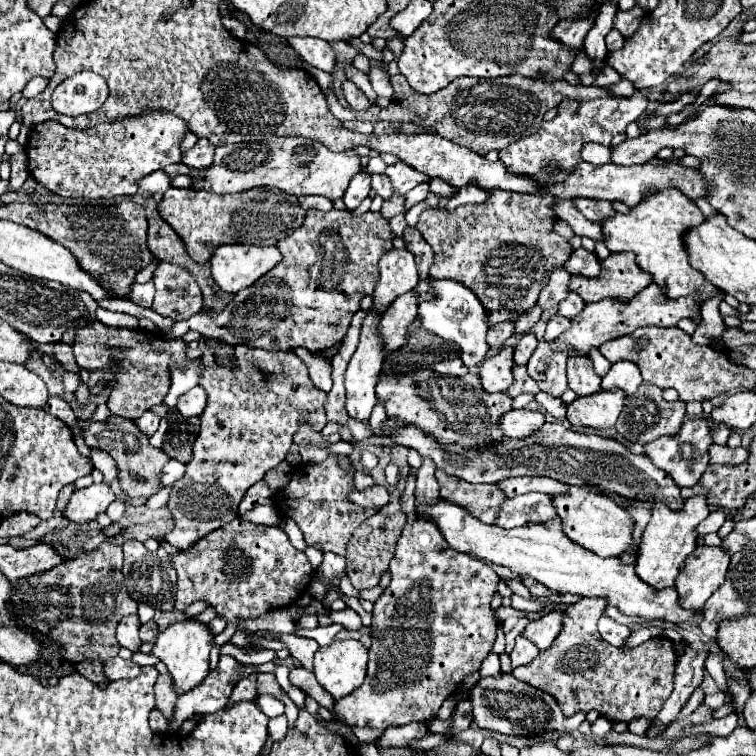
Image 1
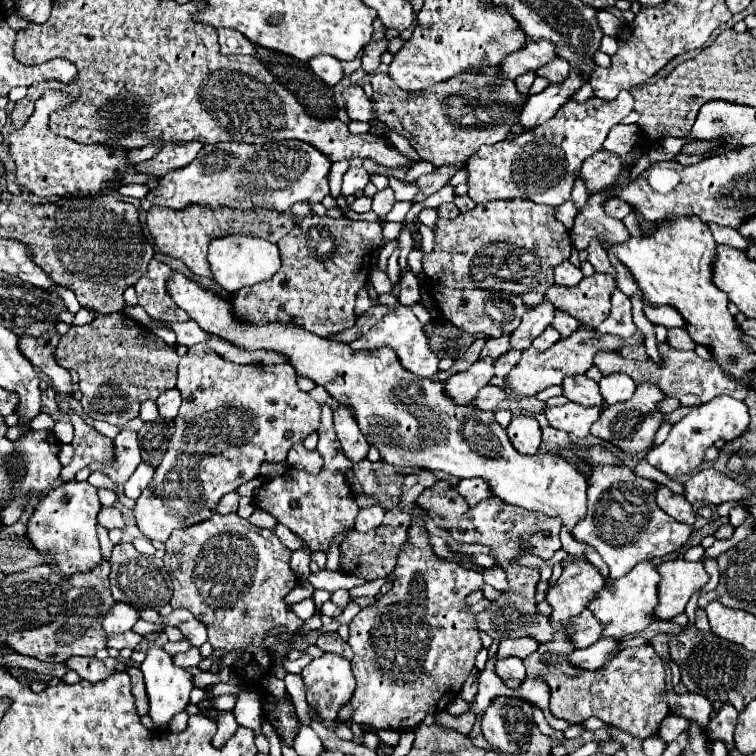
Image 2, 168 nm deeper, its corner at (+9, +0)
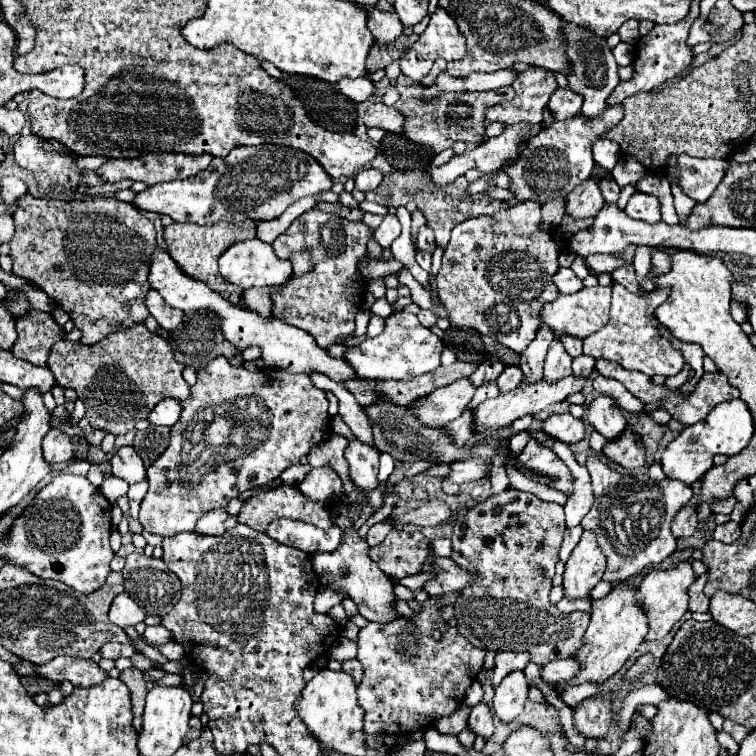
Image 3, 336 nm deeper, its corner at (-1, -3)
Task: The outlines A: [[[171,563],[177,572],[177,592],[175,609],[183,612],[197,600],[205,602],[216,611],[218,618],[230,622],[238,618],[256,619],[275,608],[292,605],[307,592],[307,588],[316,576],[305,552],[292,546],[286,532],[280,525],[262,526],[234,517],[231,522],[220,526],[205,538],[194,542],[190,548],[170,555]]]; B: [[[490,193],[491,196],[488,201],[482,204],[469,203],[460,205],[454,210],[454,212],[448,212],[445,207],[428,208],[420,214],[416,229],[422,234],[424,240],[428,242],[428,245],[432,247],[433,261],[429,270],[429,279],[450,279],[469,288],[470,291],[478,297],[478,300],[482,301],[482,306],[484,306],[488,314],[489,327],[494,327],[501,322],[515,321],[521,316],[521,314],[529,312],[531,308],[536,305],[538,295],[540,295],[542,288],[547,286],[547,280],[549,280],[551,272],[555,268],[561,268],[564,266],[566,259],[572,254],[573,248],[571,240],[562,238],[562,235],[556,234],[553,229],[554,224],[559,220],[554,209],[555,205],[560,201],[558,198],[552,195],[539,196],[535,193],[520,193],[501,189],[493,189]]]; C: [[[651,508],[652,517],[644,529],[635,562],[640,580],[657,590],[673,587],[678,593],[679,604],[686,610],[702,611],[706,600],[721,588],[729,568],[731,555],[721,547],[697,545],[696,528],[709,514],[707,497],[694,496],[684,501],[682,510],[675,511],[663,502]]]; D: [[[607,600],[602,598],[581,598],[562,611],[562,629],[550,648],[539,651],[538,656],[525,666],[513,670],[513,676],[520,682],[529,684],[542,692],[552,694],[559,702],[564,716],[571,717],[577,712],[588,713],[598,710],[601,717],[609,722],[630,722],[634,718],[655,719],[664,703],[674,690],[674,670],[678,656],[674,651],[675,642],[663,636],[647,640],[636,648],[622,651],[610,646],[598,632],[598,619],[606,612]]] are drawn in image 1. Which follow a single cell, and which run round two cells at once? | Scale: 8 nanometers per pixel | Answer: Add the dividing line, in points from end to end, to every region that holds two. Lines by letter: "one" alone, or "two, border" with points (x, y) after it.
A: one
B: one
C: two, border (696, 544), (685, 558), (675, 576), (673, 586)
D: one

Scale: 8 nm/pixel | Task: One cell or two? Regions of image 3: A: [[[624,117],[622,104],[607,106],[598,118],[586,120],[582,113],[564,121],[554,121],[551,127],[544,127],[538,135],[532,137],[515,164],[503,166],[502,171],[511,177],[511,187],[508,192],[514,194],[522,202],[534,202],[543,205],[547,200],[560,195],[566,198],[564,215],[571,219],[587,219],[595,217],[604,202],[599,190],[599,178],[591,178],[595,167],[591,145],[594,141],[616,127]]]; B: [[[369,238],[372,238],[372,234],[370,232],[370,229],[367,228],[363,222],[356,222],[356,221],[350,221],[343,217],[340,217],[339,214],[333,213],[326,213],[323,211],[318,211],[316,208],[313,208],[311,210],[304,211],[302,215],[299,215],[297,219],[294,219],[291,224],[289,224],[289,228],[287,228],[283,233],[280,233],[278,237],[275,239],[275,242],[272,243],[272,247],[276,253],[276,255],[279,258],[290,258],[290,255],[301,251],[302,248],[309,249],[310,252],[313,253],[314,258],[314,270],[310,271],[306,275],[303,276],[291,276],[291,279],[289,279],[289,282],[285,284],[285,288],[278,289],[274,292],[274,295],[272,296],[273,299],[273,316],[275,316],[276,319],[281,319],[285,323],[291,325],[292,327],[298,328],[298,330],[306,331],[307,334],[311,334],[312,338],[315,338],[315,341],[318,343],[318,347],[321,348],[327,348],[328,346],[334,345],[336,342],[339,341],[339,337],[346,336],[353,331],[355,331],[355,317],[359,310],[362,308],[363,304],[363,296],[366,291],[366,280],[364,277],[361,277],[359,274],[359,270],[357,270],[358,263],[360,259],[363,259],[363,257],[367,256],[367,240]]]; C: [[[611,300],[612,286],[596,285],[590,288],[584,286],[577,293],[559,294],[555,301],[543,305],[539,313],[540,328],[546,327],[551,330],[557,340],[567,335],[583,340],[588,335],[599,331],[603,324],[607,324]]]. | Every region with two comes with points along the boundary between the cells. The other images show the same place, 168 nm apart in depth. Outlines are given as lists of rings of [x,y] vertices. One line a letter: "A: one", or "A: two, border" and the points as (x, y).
A: two, border (590, 177), (577, 186), (565, 196)
B: one
C: one

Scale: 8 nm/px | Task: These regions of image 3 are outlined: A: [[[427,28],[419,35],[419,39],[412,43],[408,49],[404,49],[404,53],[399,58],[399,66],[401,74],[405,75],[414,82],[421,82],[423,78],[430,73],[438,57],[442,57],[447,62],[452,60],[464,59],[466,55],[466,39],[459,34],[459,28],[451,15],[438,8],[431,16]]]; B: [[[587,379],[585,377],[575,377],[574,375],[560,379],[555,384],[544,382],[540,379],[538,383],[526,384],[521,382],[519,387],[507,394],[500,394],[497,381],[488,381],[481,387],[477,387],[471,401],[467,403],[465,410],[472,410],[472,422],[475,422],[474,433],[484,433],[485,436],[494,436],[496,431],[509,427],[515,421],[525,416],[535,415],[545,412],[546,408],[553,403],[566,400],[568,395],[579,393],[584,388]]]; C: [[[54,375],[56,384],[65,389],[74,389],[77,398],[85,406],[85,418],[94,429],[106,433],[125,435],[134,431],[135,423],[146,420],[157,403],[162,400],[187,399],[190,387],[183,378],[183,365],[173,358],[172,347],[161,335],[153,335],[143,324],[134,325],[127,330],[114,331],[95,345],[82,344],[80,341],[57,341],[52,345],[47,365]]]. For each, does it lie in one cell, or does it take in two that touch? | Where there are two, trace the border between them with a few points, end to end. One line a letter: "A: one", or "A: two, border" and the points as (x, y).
A: one
B: two, border (500, 394), (485, 398), (472, 410)
C: one

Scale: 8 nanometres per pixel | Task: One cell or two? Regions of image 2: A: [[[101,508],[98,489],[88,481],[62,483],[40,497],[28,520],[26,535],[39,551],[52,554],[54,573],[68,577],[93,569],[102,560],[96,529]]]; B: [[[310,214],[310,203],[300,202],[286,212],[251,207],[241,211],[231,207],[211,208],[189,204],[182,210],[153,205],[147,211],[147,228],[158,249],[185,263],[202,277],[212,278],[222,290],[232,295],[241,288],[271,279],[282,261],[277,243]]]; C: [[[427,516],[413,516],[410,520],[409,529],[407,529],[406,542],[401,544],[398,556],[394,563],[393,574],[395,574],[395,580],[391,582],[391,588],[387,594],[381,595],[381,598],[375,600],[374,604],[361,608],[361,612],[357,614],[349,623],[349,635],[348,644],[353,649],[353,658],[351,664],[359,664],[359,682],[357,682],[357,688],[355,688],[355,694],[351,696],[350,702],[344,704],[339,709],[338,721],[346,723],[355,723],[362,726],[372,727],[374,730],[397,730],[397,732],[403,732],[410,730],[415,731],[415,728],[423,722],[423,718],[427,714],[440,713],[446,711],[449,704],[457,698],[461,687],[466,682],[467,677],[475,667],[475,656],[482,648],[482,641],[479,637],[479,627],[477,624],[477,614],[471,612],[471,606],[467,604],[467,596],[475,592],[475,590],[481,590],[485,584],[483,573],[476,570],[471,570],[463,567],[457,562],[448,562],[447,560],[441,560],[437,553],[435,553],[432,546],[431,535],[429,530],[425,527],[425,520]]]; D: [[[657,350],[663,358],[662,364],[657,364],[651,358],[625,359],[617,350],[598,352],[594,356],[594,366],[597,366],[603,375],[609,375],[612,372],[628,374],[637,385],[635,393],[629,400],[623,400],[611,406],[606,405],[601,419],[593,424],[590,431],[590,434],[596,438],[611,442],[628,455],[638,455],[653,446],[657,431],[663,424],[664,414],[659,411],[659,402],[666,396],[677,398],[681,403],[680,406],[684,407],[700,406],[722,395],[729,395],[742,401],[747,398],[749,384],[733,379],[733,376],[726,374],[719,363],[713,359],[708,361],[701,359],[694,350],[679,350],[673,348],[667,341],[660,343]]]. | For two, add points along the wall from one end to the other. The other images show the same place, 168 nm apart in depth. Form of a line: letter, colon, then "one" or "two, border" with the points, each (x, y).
A: one
B: two, border (275, 243), (262, 237), (241, 234), (214, 238), (208, 244), (206, 253), (212, 277)
C: one
D: two, border (637, 385), (643, 382), (654, 383), (666, 395)

